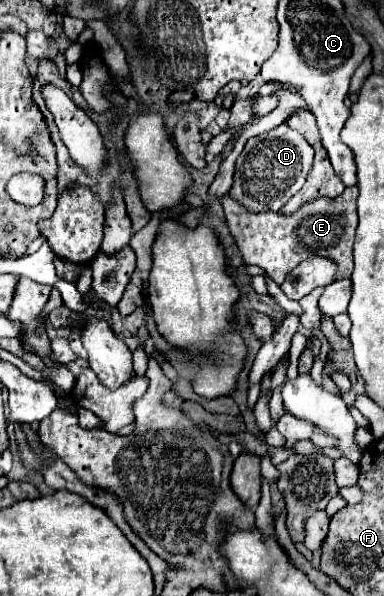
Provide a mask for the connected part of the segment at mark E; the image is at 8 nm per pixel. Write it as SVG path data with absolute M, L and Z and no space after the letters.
M352 186L346 188L338 198L316 200L308 206L302 206L302 210L292 216L282 216L280 212L248 214L248 210L238 208L232 198L222 198L220 204L224 206L230 234L234 236L244 262L260 266L276 284L282 284L284 278L296 268L296 264L312 256L328 256L336 260L340 266L338 278L350 278L348 270L352 270L352 244L358 226L356 196L358 188Z

